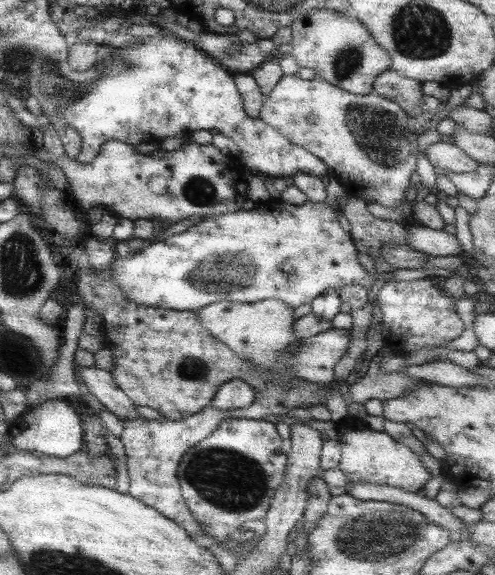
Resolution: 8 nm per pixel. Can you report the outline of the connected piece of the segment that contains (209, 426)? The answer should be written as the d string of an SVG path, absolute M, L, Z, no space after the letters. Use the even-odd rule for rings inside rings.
M68 243L65 252L78 273L77 294L86 308L102 317L102 334L108 343L112 343L110 349L114 369L111 373L114 382L134 406L150 407L162 416L161 420L156 421L138 417L138 420L124 424L119 438L126 450L126 467L130 477L127 493L181 525L195 539L196 535L201 535L200 523L194 520L184 504L177 476L178 464L184 453L198 445L198 441L209 437L224 419L266 420L289 414L294 408L325 404L330 387L298 379L290 380L288 390L278 388L252 364L212 337L195 312L138 305L125 296L114 280L101 278L95 273L89 266L83 244ZM234 379L240 379L254 388L254 404L230 412L212 408L216 391ZM323 391L326 393L322 394Z

